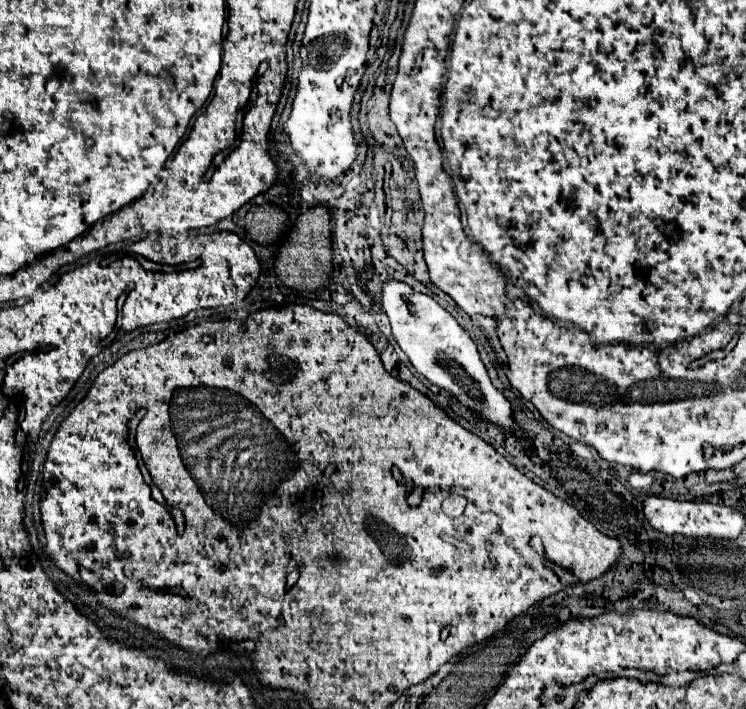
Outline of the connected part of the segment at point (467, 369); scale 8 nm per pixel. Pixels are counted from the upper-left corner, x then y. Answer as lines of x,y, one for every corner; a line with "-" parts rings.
389,281
383,287
383,311
387,313
393,329
393,337
407,353
413,367
427,377
433,385
451,391
463,405
479,411
479,415
495,425
513,427
511,403
497,391
487,375
487,369
477,353
477,347
469,333
429,295
417,293
405,283

